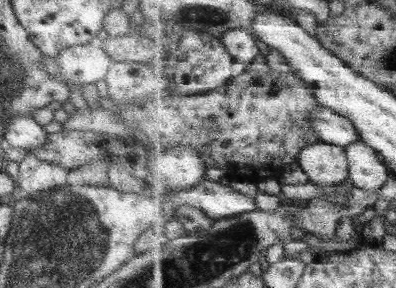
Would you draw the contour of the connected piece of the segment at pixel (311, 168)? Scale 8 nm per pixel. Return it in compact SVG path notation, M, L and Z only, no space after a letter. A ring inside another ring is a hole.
M324 142L309 145L298 162L310 181L322 188L340 185L351 179L349 153L339 145Z

